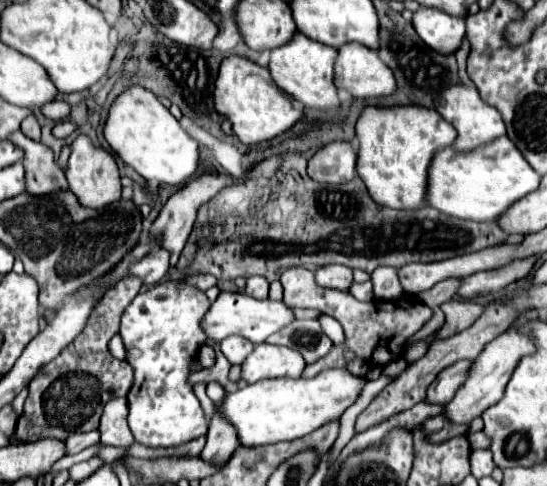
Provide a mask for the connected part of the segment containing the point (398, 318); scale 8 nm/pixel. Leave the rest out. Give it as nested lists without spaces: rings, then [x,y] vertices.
[[[303,267],[287,269],[281,275],[281,283],[283,283],[283,289],[285,289],[283,303],[287,307],[313,307],[313,309],[319,309],[325,315],[337,319],[343,325],[345,337],[347,337],[347,343],[343,347],[335,345],[327,357],[319,359],[313,365],[307,365],[305,371],[303,371],[303,377],[315,377],[323,369],[345,367],[345,359],[343,359],[345,347],[355,351],[365,361],[373,361],[377,365],[387,365],[389,361],[403,355],[403,345],[405,345],[407,337],[417,333],[431,319],[431,309],[427,305],[423,305],[421,301],[415,303],[411,299],[397,299],[397,301],[369,301],[369,303],[363,303],[363,301],[357,301],[351,293],[319,287],[315,283],[313,271],[303,269]]]

